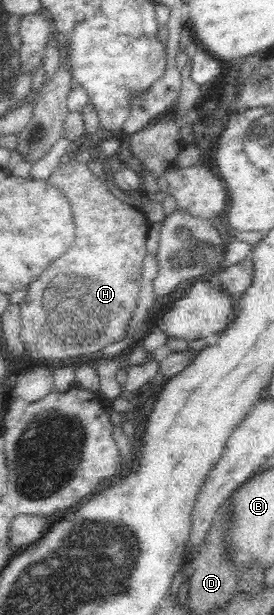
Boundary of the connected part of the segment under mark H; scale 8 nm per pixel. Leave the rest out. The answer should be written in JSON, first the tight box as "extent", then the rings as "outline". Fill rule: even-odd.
{"extent":[18,157,150,360],"outline":[[[74,157],[67,163],[59,164],[47,181],[58,188],[71,203],[77,232],[73,248],[28,284],[27,295],[18,304],[22,338],[25,342],[24,352],[35,360],[67,359],[91,354],[102,350],[104,346],[124,340],[140,293],[147,229],[150,225],[141,209],[130,207],[117,199],[99,175],[89,170],[85,162],[75,160]]]}

